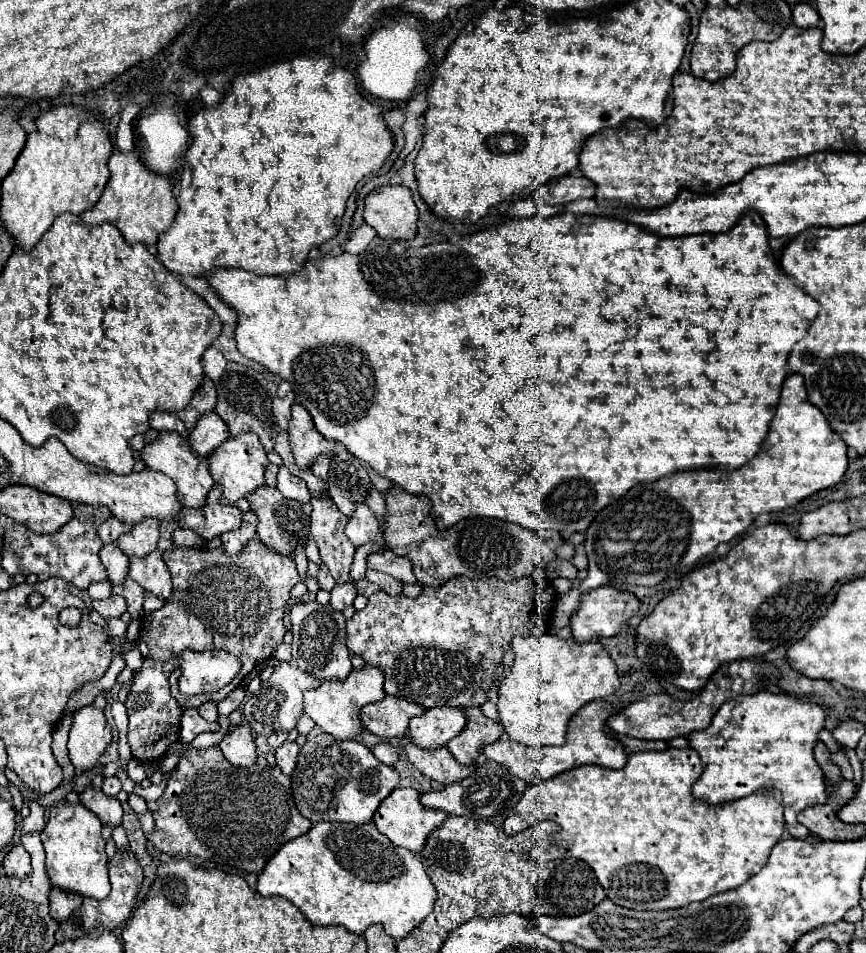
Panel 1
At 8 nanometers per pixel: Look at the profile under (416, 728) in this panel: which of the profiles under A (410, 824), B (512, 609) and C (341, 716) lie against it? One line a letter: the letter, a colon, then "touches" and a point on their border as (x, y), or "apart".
A: apart
B: touches (446, 706)
C: apart

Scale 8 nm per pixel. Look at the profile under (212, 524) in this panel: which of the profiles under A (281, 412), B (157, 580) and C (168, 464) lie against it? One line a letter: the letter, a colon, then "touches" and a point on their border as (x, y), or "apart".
A: apart
B: apart
C: touches (203, 504)

